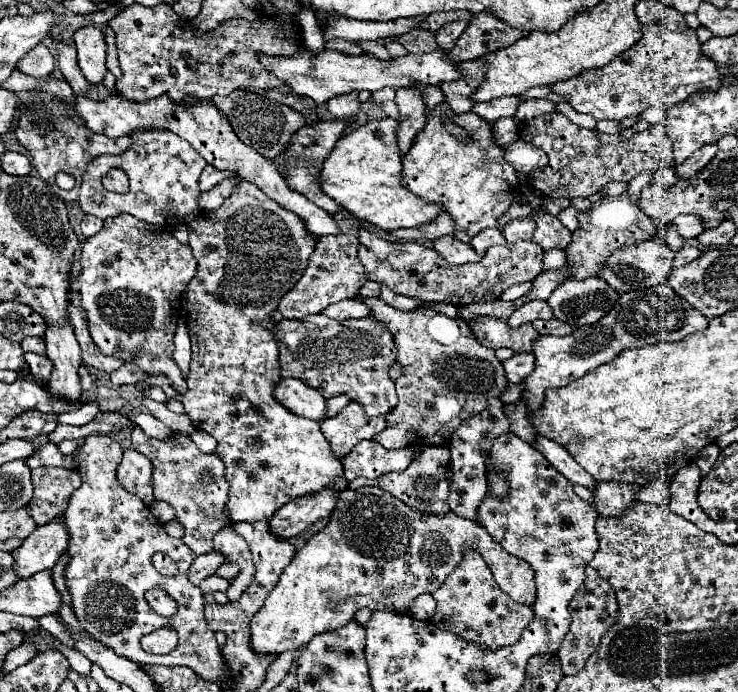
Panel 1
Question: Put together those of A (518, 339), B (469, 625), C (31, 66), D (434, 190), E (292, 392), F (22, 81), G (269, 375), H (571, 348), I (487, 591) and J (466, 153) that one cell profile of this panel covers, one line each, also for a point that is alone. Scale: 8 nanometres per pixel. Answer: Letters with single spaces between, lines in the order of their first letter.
A
B I
C
D J
E
F
G
H

